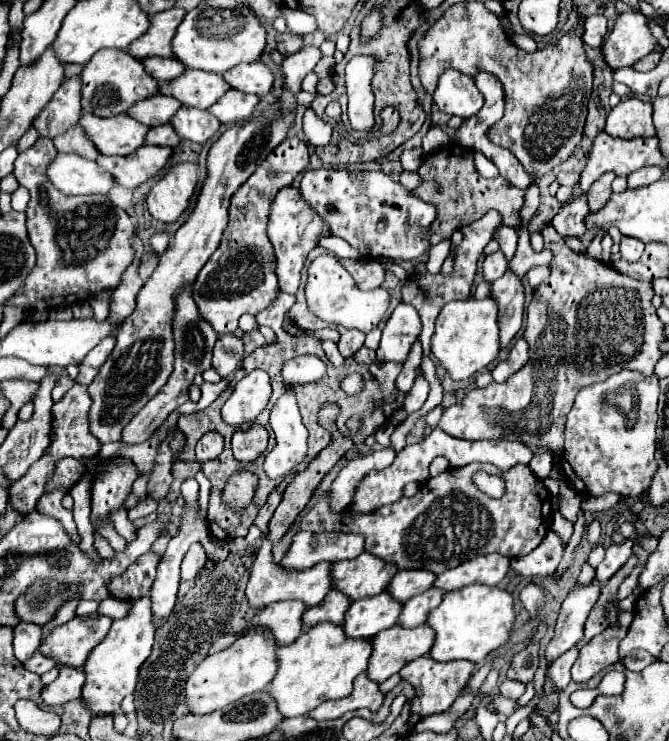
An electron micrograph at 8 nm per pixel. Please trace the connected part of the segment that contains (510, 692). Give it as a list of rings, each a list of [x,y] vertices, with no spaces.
[[[505,679],[501,685],[499,685],[499,691],[503,697],[509,697],[509,699],[519,699],[523,693],[525,693],[525,685],[521,685],[519,681],[511,681],[511,679]]]

